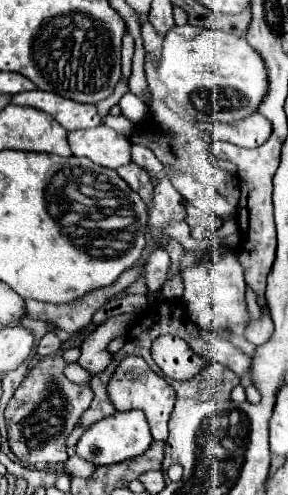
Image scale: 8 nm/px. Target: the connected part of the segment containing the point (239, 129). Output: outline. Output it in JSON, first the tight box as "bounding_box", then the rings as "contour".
{"bounding_box":[196,113,272,147],"contour":[[[254,113],[242,121],[236,123],[196,123],[202,131],[206,131],[210,137],[216,137],[220,141],[230,141],[238,147],[258,147],[262,145],[270,133],[272,123],[266,121],[260,113]]]}

